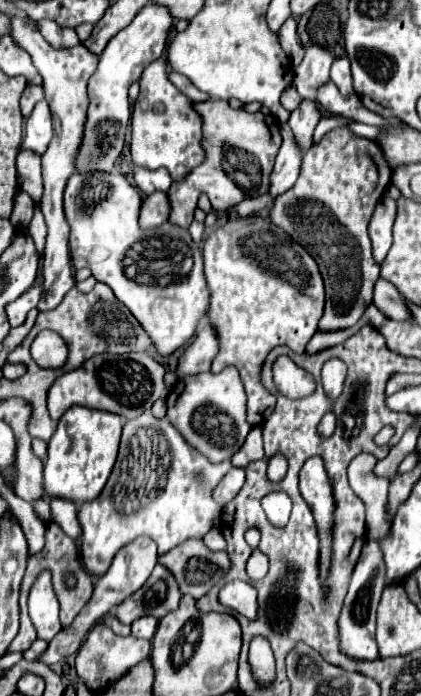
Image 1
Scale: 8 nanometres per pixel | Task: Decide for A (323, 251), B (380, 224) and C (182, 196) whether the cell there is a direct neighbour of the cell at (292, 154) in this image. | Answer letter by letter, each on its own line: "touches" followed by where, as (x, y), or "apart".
A: touches (295, 180)
B: apart
C: touches (275, 156)

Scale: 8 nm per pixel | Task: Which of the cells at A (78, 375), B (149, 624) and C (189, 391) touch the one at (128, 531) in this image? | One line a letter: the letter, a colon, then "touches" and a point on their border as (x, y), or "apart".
A: touches (137, 417)
B: apart
C: touches (191, 445)

